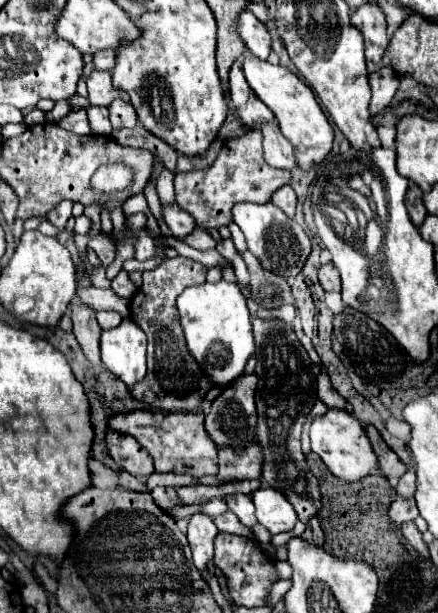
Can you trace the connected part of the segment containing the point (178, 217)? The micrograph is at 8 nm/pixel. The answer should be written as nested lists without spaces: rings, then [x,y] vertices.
[[[178,204],[166,206],[162,214],[164,214],[164,222],[166,222],[166,226],[170,228],[172,236],[174,236],[176,240],[180,240],[180,242],[184,242],[186,236],[190,236],[190,232],[192,232],[194,226],[196,226],[194,218],[188,216]]]

